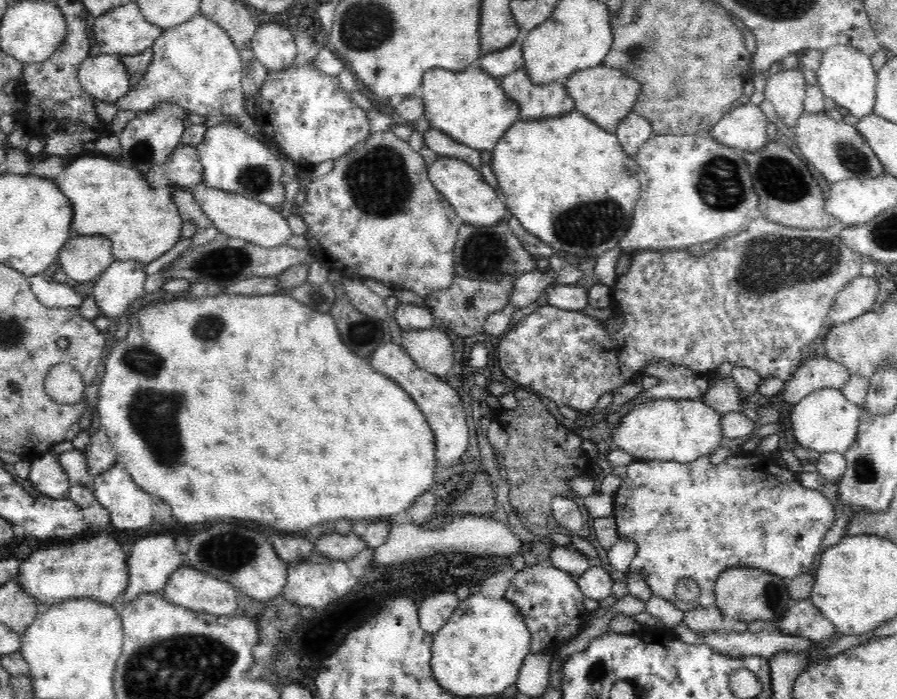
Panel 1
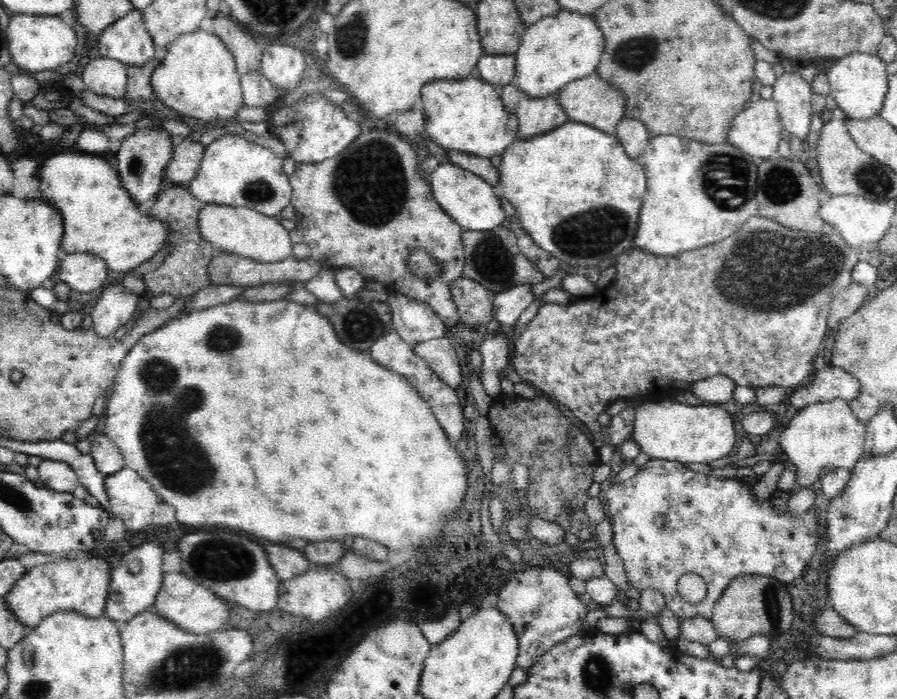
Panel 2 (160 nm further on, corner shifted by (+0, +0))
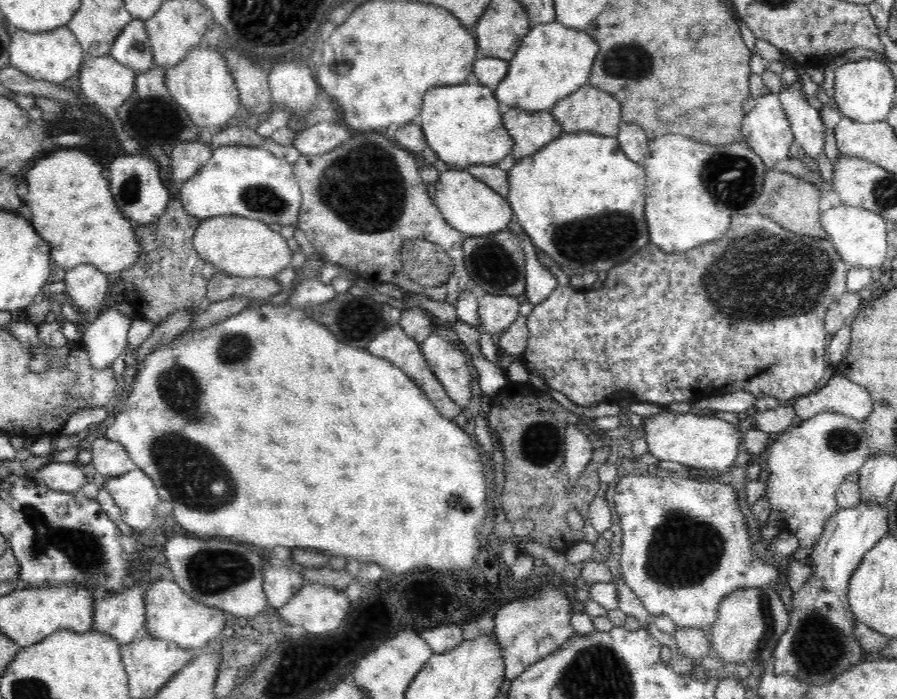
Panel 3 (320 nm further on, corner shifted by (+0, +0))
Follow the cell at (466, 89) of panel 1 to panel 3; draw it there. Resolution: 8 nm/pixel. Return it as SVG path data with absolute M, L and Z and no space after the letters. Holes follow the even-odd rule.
M478 55L473 66L473 72L479 80L478 83L469 84L466 82L461 85L434 87L424 94L421 113L417 121L422 126L429 147L448 167L452 166L458 171L467 171L470 166L494 166L513 153L514 139L508 135L503 114L500 114L497 96L494 94L495 88L501 80L504 80L508 67L509 61L507 60Z

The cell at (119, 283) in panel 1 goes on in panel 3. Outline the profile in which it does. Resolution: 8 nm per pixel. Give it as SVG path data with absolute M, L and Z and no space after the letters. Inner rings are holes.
M115 306L101 311L91 318L83 334L88 358L96 370L110 368L114 360L124 352L127 334L132 320Z

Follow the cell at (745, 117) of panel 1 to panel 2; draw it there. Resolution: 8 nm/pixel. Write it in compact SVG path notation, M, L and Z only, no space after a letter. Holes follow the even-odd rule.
M760 98L736 116L728 131L728 143L752 157L778 158L782 130L776 101Z

